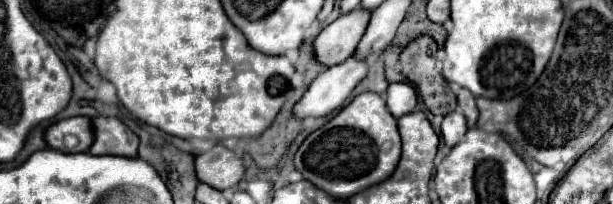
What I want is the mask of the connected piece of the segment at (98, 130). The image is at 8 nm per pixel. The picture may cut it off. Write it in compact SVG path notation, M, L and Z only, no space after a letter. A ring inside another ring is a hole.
M92 117L92 131L94 141L88 153L136 157L138 137L118 117Z

